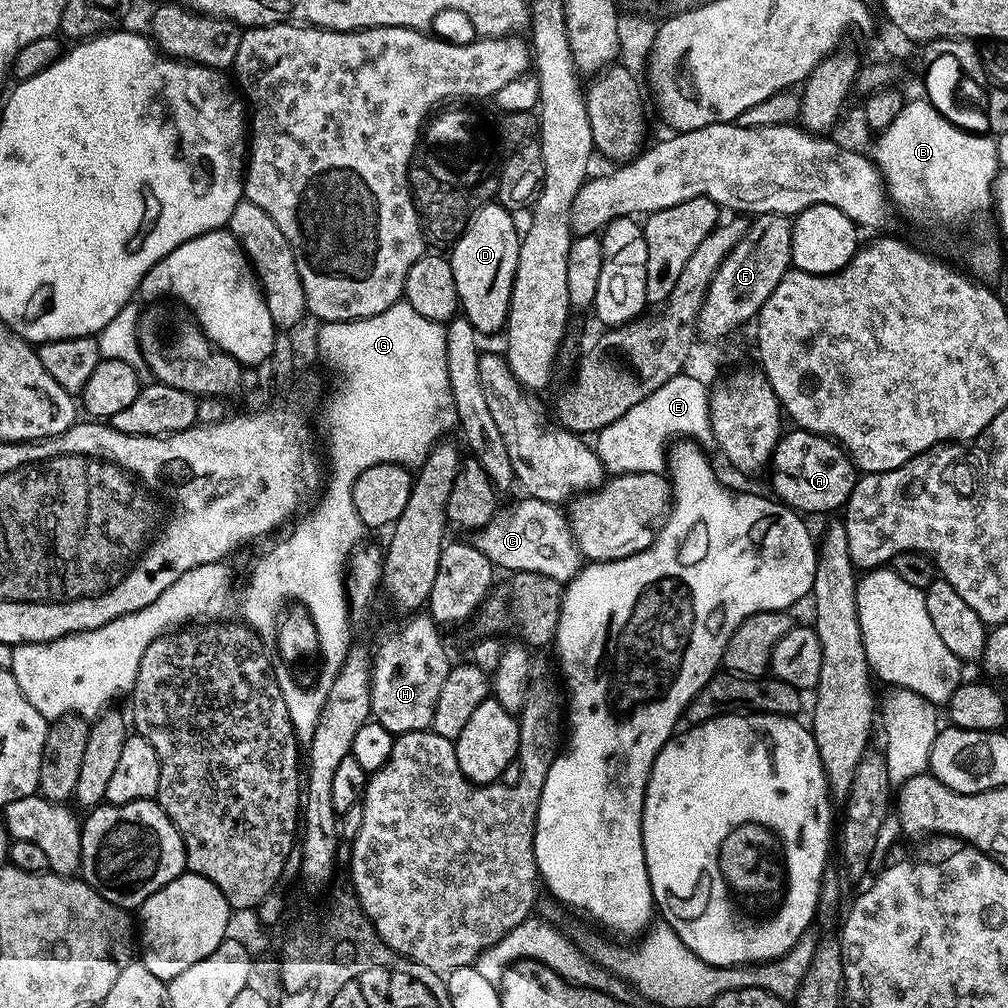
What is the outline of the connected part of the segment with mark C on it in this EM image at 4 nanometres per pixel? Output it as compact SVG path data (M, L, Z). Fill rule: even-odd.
M520 498L512 512L497 515L483 530L475 533L474 543L497 569L509 568L512 574L546 574L561 582L573 580L582 567L580 545L572 536L572 526L557 505Z

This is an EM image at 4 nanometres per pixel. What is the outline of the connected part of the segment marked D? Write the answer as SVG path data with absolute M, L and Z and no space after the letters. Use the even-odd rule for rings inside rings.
M484 202L479 207L476 213L473 211L467 217L464 233L451 245L450 259L454 270L454 282L458 286L459 311L476 327L477 333L485 334L484 332L496 332L499 328L501 331L508 323L510 294L514 286L522 236L518 228L516 232L516 224L512 221L513 213L509 209L503 208L498 202Z

